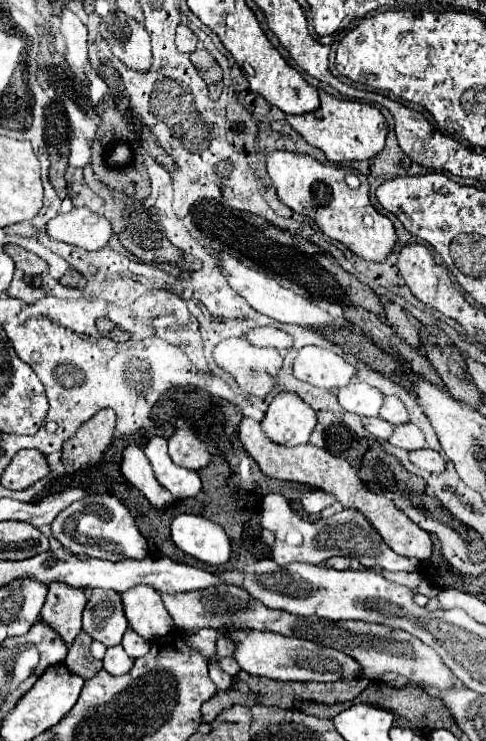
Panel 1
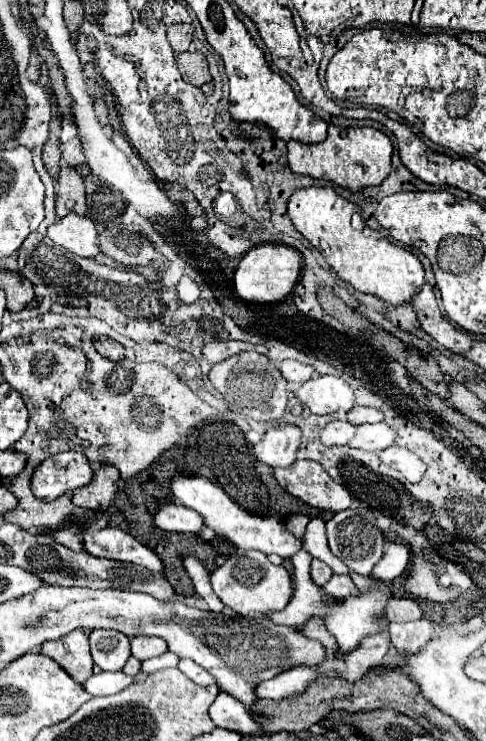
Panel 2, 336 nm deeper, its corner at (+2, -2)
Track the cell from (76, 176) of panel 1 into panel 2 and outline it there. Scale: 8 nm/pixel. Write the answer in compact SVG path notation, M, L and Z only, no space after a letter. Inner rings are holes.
M61 168L59 172L59 192L57 192L57 218L67 216L69 212L85 216L85 184L75 168Z

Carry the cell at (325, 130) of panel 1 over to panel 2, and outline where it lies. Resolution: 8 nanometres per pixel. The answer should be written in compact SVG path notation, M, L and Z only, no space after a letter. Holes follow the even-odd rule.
M329 124L329 134L321 144L297 144L295 140L291 140L287 142L287 148L289 148L287 154L289 168L295 174L307 174L311 178L329 180L333 184L349 188L351 192L357 192L365 186L377 186L391 172L391 154L393 154L391 140L377 128L369 126L341 128Z

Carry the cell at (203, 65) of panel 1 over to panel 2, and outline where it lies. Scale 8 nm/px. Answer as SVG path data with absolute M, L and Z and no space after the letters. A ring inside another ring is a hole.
M183 52L177 54L179 60L179 70L183 74L183 80L189 82L191 86L203 86L205 82L211 82L211 74L209 74L209 66L207 60L201 52Z

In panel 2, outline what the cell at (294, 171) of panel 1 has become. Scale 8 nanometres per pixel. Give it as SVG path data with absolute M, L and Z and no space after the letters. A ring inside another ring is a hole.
M309 186L293 192L287 204L287 214L295 228L325 256L337 276L349 282L355 290L379 296L389 304L409 302L425 282L425 270L421 260L407 248L389 242L377 230L363 226L355 230L351 226L353 202L339 196L331 186Z

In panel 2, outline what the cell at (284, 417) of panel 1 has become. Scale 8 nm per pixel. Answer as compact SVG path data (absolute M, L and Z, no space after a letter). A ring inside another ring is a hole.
M277 424L265 432L263 440L253 446L253 452L263 464L285 468L297 460L301 436L303 434L297 424Z

